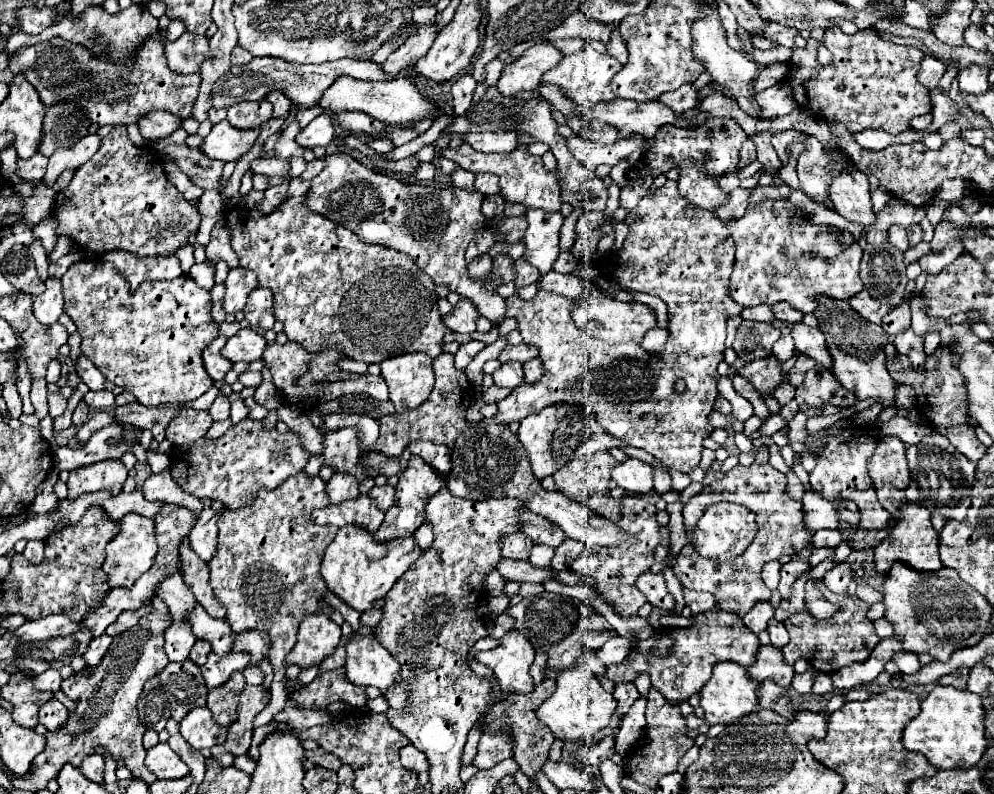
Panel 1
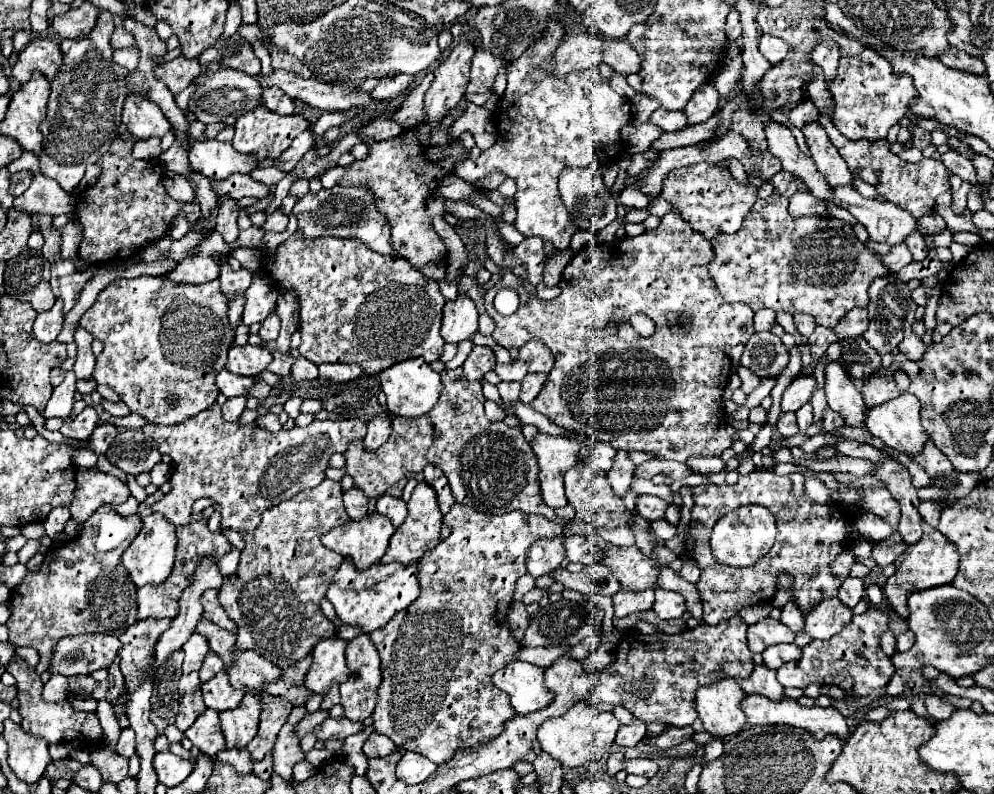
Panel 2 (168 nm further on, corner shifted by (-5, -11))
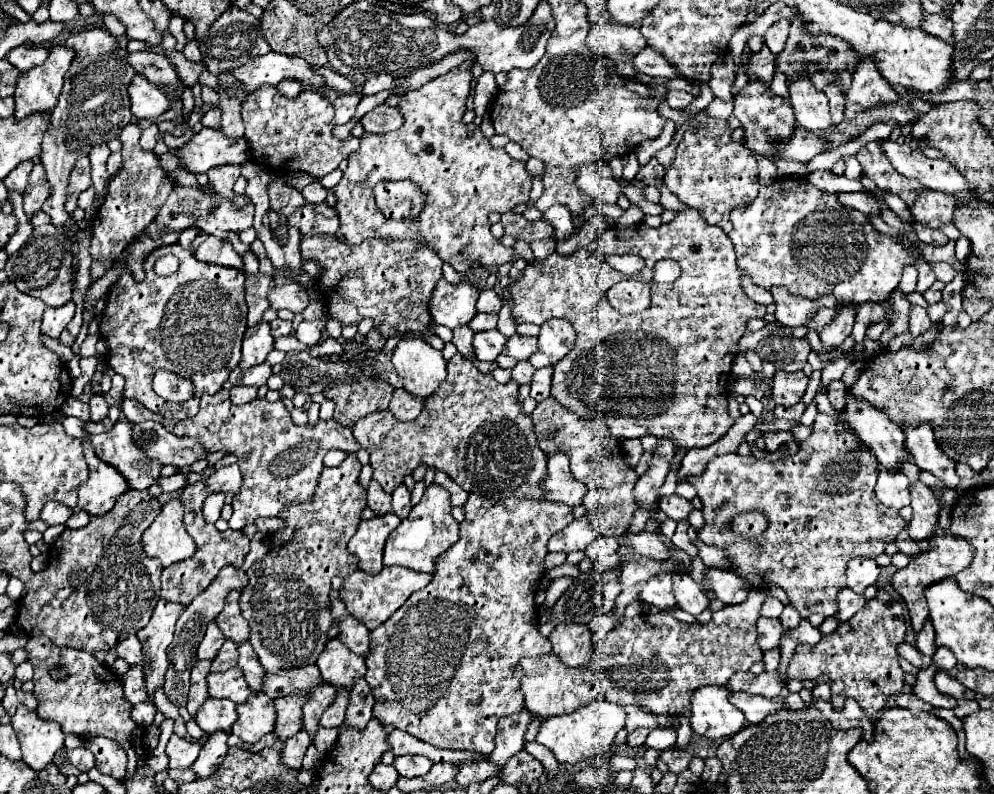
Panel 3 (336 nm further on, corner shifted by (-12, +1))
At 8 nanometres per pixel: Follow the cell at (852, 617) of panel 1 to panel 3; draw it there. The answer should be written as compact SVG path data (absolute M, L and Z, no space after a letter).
M878 595L866 601L866 605L852 619L844 621L834 633L824 635L820 643L816 643L814 647L798 645L788 667L788 677L790 679L818 679L820 675L828 675L828 685L832 689L832 705L836 709L842 709L844 701L848 697L854 697L864 709L864 713L874 715L886 707L888 697L900 693L904 687L904 671L898 665L898 651L896 651L896 647L904 641L904 633L906 633L906 623L904 623L902 605L898 601L888 601L888 599L882 601L882 597Z

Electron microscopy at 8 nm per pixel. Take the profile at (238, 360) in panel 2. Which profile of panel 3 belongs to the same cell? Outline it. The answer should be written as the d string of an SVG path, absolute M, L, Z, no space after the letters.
M262 321L260 325L252 327L242 341L242 359L240 367L250 369L254 365L260 365L266 361L266 355L272 351L274 337L270 335L270 325Z

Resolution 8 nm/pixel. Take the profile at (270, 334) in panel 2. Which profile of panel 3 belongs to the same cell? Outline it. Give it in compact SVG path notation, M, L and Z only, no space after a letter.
M274 319L270 323L272 327L272 335L274 337L282 337L282 335L290 335L292 333L292 323L290 321L282 321L282 319Z

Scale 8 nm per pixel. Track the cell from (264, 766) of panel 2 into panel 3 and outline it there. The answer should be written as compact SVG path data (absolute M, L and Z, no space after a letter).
M302 729L296 737L290 737L290 739L286 741L286 745L284 745L284 749L282 749L282 763L286 763L288 767L298 769L300 763L302 763L304 753L306 753L306 749L308 749L308 745L310 745L310 737L308 737L308 733Z

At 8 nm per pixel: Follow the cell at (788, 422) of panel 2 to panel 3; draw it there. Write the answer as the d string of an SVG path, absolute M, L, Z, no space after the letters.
M802 401L792 407L774 407L774 417L786 419L786 421L798 421L802 417L804 409L806 409L806 405Z

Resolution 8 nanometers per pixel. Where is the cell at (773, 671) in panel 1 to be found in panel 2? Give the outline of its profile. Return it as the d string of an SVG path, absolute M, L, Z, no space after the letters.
M759 663L759 665L755 665L755 669L753 669L753 673L751 673L749 679L737 679L737 683L749 695L751 693L759 693L759 695L769 697L771 701L779 701L779 699L783 699L785 687L777 681L775 675L777 673L773 669L769 669L763 663Z

